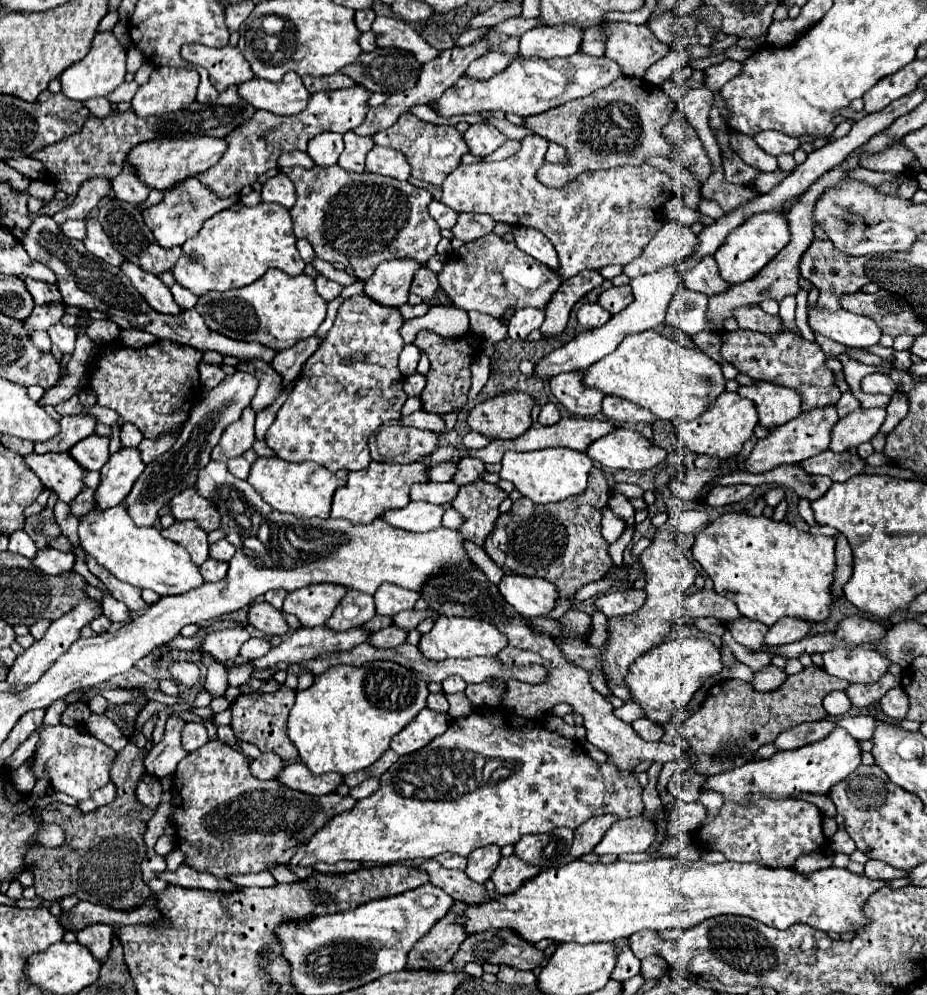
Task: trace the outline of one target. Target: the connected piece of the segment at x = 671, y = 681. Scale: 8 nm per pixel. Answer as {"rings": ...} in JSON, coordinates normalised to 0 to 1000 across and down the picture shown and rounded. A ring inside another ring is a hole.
{"rings":[[[738,640],[738,642],[723,642],[723,644],[716,644],[714,650],[706,650],[703,654],[699,654],[699,658],[693,658],[690,662],[686,662],[675,678],[675,688],[680,690],[680,696],[682,696],[682,703],[686,707],[690,707],[695,711],[695,717],[701,725],[706,727],[721,727],[721,723],[729,717],[729,715],[736,715],[742,705],[746,703],[746,698],[755,692],[755,688],[766,682],[768,678],[777,676],[779,674],[779,658],[777,658],[777,652],[764,644],[764,642],[755,642],[755,640]]]}

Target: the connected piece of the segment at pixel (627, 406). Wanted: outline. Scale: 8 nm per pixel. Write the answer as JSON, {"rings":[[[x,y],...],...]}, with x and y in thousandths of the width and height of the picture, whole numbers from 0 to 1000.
{"rings":[[[652,399],[649,405],[649,415],[658,421],[658,423],[669,423],[669,425],[708,425],[708,417],[703,417],[699,411],[690,411],[686,407],[682,407],[680,403],[673,403],[669,399]]]}

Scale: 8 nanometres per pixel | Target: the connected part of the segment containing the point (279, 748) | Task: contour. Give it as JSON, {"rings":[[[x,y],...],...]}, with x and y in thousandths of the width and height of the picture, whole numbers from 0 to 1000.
{"rings":[[[302,690],[298,696],[270,696],[270,698],[257,698],[255,705],[248,709],[250,715],[250,733],[255,737],[257,743],[276,749],[283,757],[298,757],[302,759],[309,767],[317,765],[319,759],[319,751],[315,749],[315,745],[309,739],[309,723],[311,717],[317,709],[319,703],[319,694],[313,690]]]}

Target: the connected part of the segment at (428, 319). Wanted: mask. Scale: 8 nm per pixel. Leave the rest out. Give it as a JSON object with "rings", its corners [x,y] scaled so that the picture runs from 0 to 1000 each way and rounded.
{"rings":[[[466,309],[460,317],[440,321],[436,329],[431,331],[431,337],[438,345],[444,345],[449,335],[455,331],[464,331],[481,341],[494,341],[496,335],[503,335],[507,331],[505,327],[505,315],[496,313],[494,309]]]}

